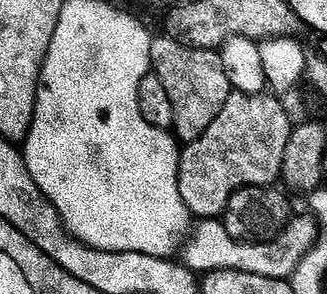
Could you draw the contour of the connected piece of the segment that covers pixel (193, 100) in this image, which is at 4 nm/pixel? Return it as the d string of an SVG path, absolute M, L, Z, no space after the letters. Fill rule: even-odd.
M159 33L150 40L150 65L152 74L160 77L164 90L168 92L168 101L172 101L173 134L182 141L200 137L200 133L208 129L212 117L220 113L220 105L224 105L232 90L218 51L208 47L189 47L168 34Z

